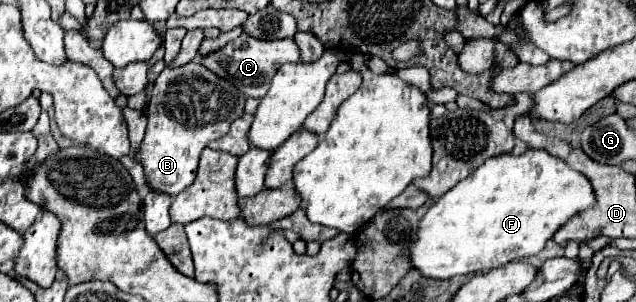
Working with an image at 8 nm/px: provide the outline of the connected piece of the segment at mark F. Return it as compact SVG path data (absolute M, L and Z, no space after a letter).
M528 149L518 157L508 153L486 159L468 179L438 197L420 219L418 237L408 253L410 263L426 279L490 271L540 253L564 221L592 203L588 179L542 149Z

